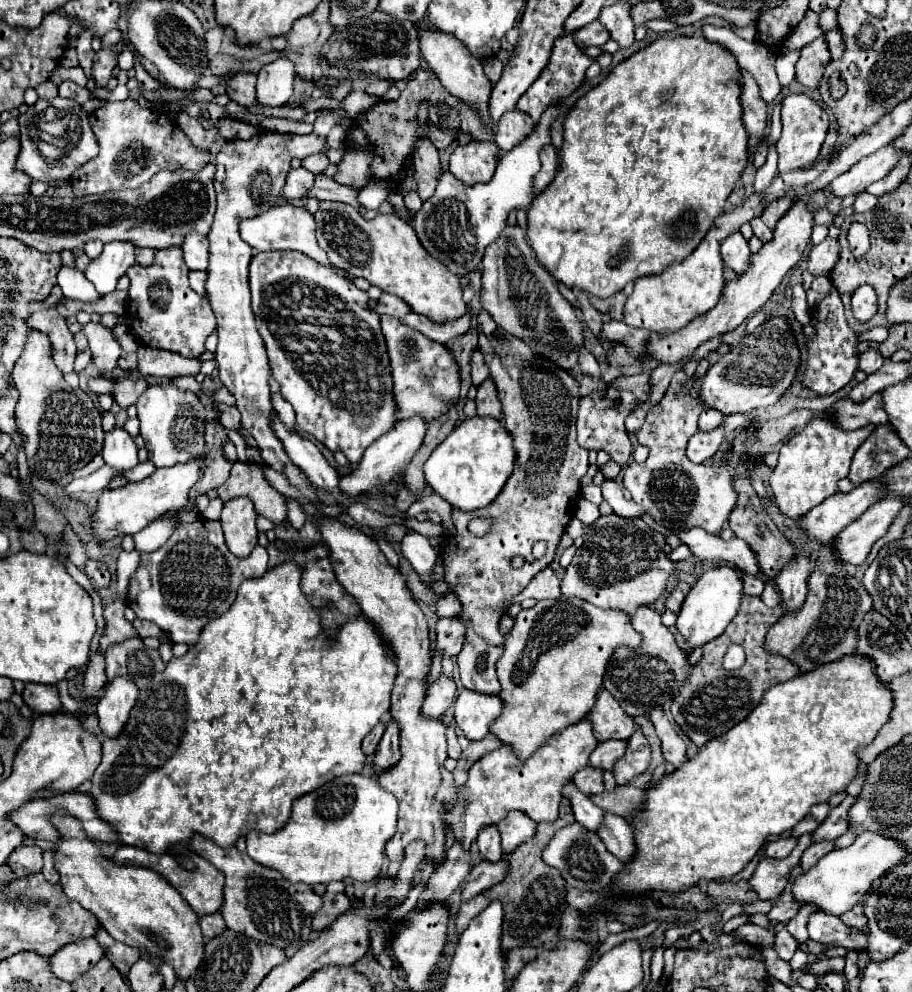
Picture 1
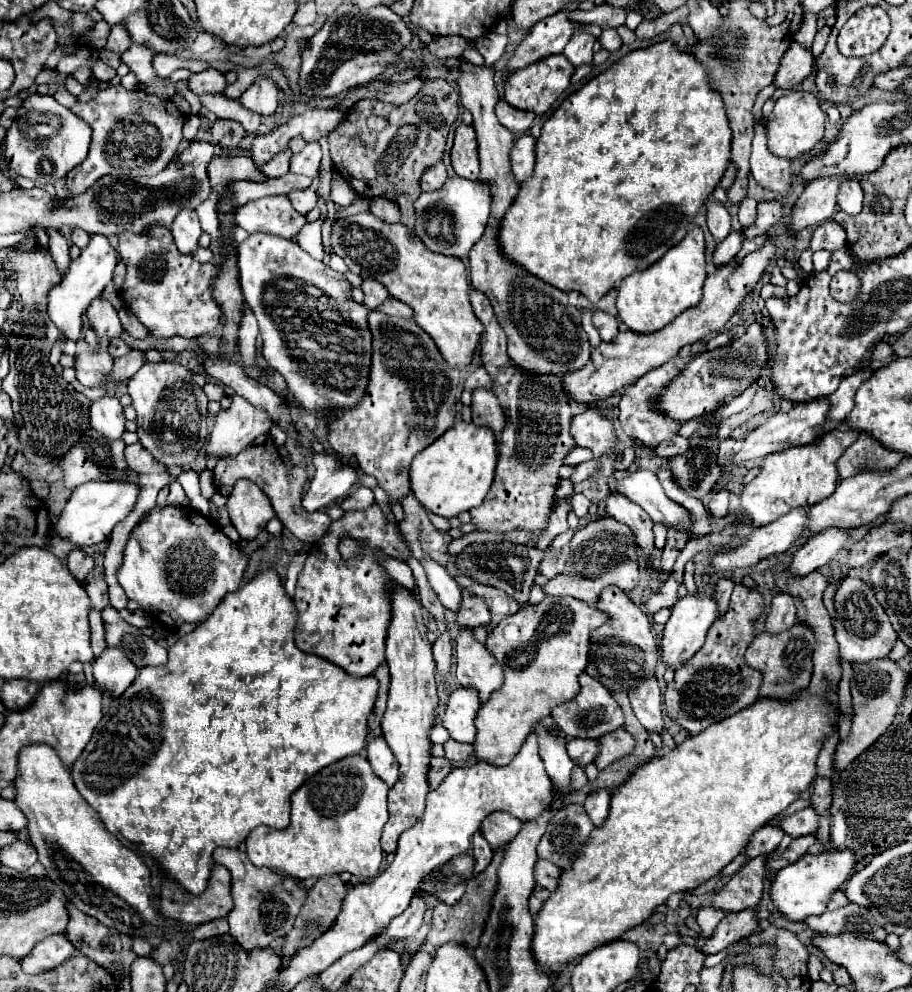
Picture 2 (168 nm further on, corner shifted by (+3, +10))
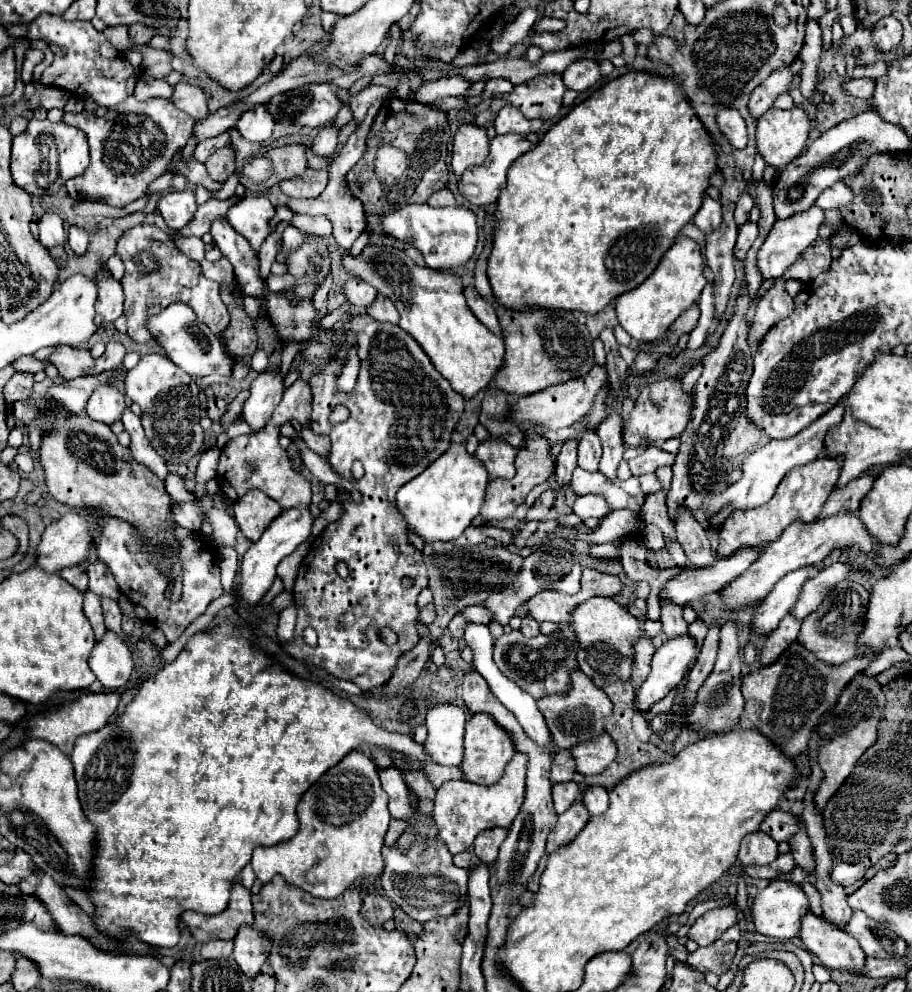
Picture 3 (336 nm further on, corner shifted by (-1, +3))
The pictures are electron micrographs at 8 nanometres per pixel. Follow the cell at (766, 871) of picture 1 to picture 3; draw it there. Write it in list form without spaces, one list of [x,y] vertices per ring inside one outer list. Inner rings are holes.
[[[724,905],[724,907],[712,909],[694,921],[694,925],[688,929],[688,937],[694,939],[698,945],[710,945],[728,927],[736,923],[736,915],[738,915],[736,905]]]

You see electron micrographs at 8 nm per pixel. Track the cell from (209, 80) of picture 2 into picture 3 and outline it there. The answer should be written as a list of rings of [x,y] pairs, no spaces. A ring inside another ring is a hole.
[[[180,81],[178,85],[174,85],[174,95],[172,95],[172,103],[188,113],[194,119],[204,119],[208,115],[208,107],[206,107],[206,97],[204,91],[200,87],[194,87],[190,83]]]

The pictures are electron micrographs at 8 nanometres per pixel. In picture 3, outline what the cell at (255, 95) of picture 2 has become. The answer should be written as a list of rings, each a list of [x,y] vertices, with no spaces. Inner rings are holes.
[[[256,105],[248,109],[248,113],[242,113],[236,129],[242,133],[244,139],[254,141],[254,143],[264,143],[272,137],[276,121],[272,121],[272,115],[268,113],[266,105]]]

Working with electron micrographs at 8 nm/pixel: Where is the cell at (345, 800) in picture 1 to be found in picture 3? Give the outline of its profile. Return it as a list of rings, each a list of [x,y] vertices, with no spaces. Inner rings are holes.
[[[352,751],[328,769],[302,795],[296,813],[300,827],[292,839],[270,847],[258,845],[252,853],[252,869],[262,883],[280,873],[288,883],[314,897],[334,899],[356,879],[382,873],[382,845],[390,823],[388,795],[380,787],[378,769],[368,755]]]

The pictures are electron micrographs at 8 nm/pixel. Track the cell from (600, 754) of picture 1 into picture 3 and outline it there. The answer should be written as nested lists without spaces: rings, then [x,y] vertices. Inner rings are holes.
[[[558,749],[556,757],[558,759],[552,763],[552,773],[550,773],[552,783],[572,779],[576,775],[576,761],[572,759],[572,753],[564,751],[564,749]]]

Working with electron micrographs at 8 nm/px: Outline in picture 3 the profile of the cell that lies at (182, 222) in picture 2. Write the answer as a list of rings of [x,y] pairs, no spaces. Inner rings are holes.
[[[180,191],[180,193],[168,193],[168,195],[160,197],[156,207],[160,209],[168,227],[180,231],[180,229],[188,227],[190,221],[194,219],[198,203],[196,203],[196,197],[192,191]]]

